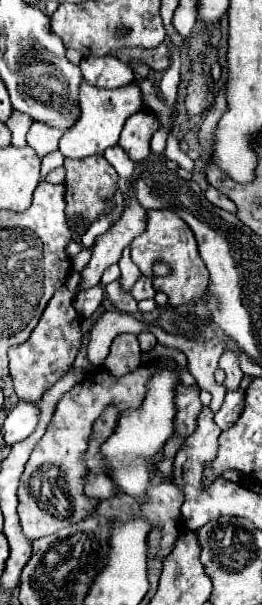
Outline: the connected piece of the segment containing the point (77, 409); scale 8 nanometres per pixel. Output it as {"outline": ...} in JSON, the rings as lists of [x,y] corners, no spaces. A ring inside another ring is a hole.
{"outline":[[[143,364],[141,368],[123,378],[113,378],[107,370],[97,370],[97,374],[75,384],[73,390],[63,394],[63,398],[57,404],[57,412],[49,422],[45,436],[37,442],[35,450],[31,452],[31,458],[25,464],[25,472],[19,482],[17,512],[21,518],[23,534],[29,542],[49,536],[59,528],[71,526],[95,508],[97,502],[83,496],[83,476],[87,474],[87,468],[81,464],[81,456],[87,450],[91,426],[107,404],[115,404],[121,412],[131,406],[139,406],[145,394],[145,382],[151,378],[153,372],[153,364]]]}

